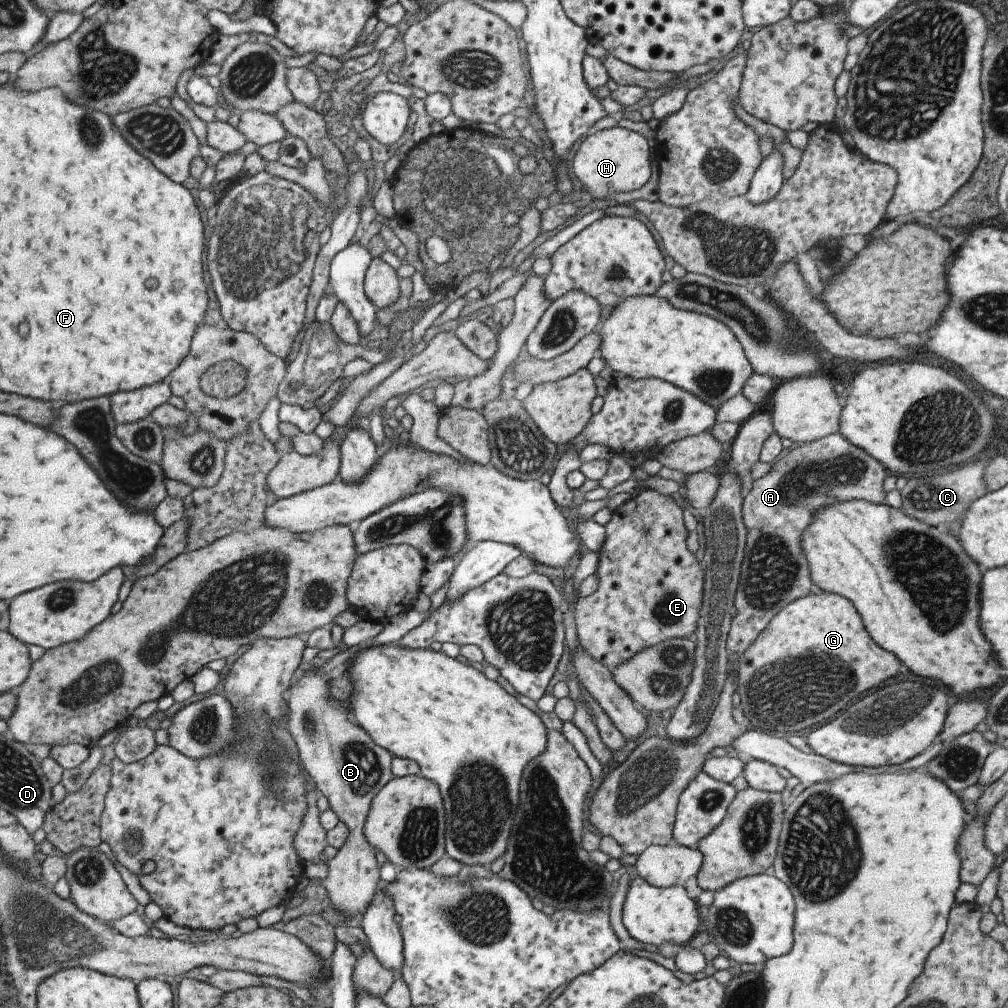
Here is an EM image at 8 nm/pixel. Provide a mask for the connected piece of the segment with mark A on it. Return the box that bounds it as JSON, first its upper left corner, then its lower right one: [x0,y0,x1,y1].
[725,432,886,657]

